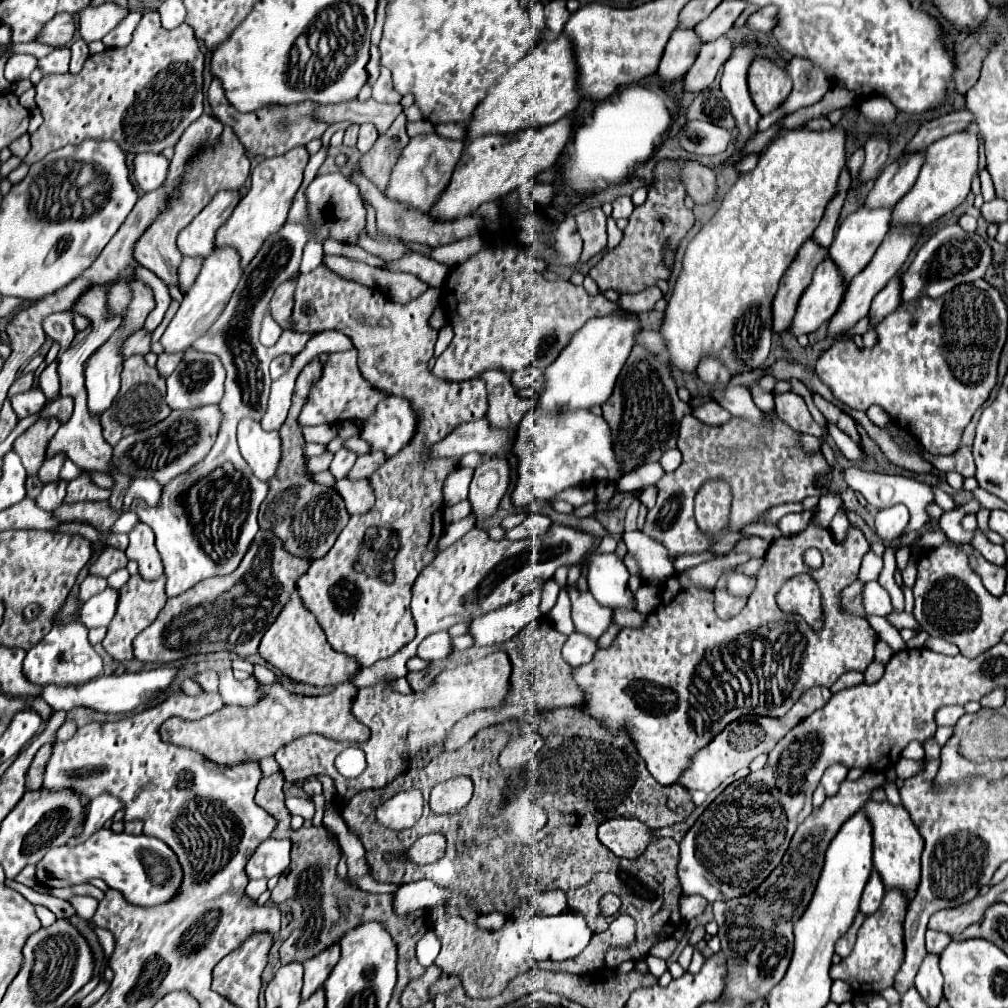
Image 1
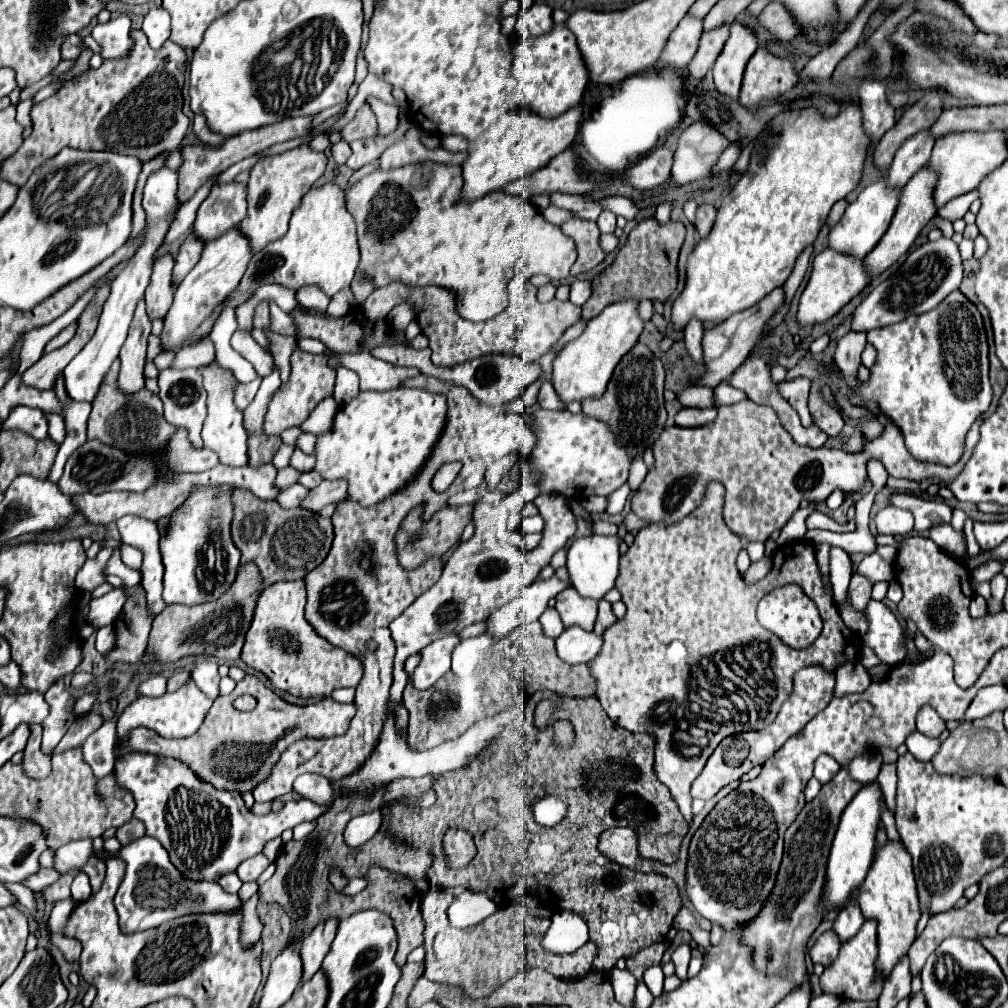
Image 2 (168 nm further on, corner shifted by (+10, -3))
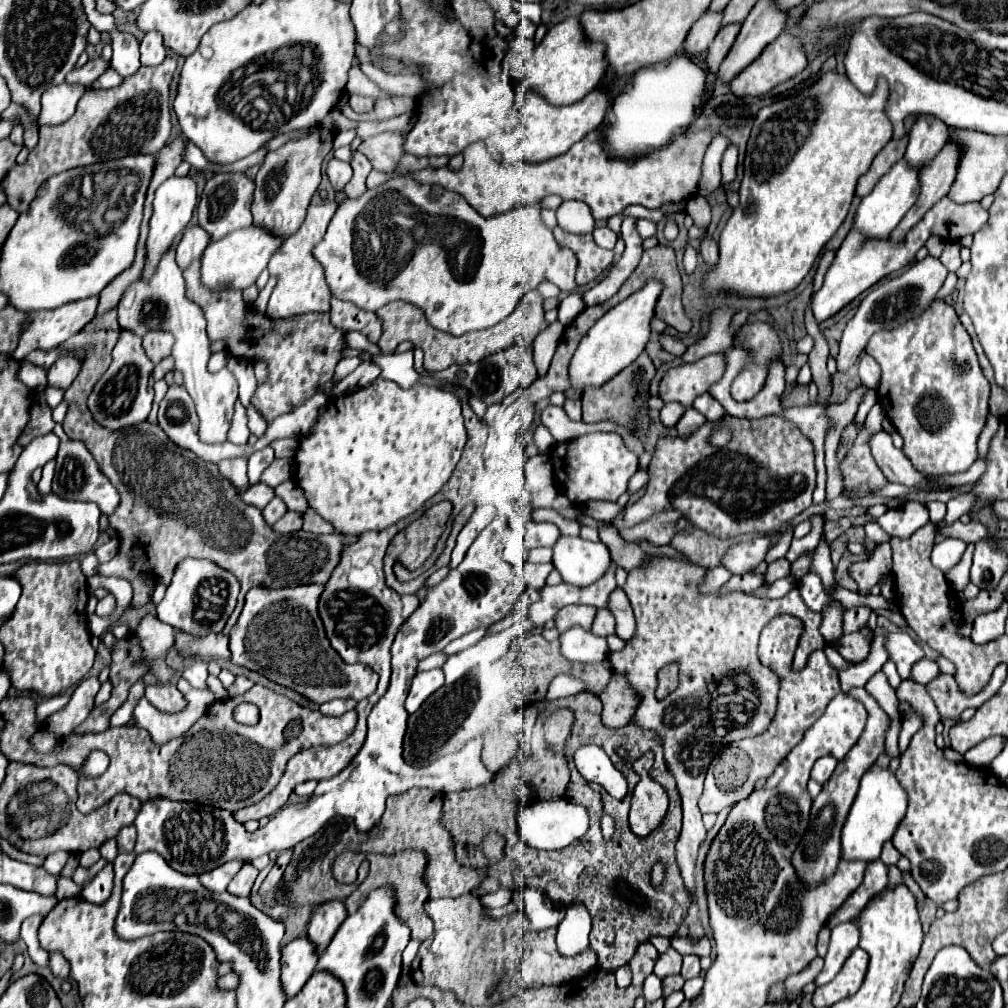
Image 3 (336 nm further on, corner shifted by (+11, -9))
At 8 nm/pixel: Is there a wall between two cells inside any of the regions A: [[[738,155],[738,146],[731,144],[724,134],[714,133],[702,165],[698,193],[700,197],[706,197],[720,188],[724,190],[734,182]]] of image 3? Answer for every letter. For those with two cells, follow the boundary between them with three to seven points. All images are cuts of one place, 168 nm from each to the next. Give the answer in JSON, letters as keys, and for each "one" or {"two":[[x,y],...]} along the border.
{"A":{"two":[[730,144],[725,148],[720,159],[721,187]]}}

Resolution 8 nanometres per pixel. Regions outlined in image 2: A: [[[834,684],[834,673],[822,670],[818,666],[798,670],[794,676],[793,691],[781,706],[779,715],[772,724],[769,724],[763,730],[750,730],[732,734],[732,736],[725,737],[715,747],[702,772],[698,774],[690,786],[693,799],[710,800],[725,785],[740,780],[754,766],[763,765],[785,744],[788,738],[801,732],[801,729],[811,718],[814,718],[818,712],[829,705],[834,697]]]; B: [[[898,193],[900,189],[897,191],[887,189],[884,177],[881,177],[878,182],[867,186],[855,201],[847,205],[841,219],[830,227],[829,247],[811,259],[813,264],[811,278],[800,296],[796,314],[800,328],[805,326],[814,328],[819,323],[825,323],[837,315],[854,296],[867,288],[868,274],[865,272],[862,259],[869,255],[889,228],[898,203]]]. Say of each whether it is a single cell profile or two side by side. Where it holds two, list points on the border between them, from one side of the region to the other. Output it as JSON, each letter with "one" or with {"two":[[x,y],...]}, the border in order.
{"A":"one","B":{"two":[[828,247],[841,254],[861,259]]}}

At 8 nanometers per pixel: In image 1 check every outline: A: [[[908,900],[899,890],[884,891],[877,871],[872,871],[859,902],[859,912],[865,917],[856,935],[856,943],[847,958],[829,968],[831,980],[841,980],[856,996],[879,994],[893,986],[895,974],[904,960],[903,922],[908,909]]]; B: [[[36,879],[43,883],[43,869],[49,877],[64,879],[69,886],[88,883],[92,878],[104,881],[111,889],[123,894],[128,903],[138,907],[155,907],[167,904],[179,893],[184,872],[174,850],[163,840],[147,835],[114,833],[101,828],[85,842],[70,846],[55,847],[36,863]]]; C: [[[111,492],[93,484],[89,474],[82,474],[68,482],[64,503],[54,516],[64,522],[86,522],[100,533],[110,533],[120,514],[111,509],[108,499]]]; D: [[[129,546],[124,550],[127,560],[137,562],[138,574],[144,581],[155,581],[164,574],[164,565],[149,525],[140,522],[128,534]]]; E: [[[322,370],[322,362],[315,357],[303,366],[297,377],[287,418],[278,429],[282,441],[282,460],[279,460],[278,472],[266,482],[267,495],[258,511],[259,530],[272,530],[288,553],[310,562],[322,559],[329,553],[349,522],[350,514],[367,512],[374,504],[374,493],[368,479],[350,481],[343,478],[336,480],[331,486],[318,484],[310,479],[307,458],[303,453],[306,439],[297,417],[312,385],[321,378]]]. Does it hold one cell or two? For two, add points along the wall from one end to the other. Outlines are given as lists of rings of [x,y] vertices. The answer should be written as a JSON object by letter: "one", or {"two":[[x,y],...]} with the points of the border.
{"A":{"two":[[885,892],[878,908],[865,918]]},"B":"one","C":{"two":[[107,501],[85,501],[64,503]]},"D":"one","E":{"two":[[330,487],[342,499],[344,507],[350,513]]}}

